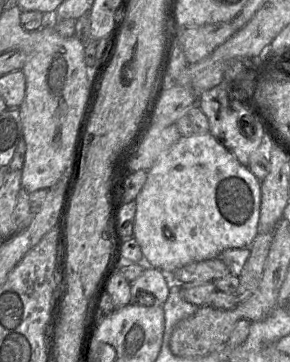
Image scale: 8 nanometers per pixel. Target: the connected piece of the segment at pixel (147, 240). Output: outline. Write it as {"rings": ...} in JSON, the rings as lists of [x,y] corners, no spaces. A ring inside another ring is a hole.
{"rings":[[[210,133],[181,136],[147,171],[146,182],[134,201],[133,238],[141,248],[145,264],[169,275],[191,262],[218,257],[225,249],[252,244],[258,234],[261,182]]]}

